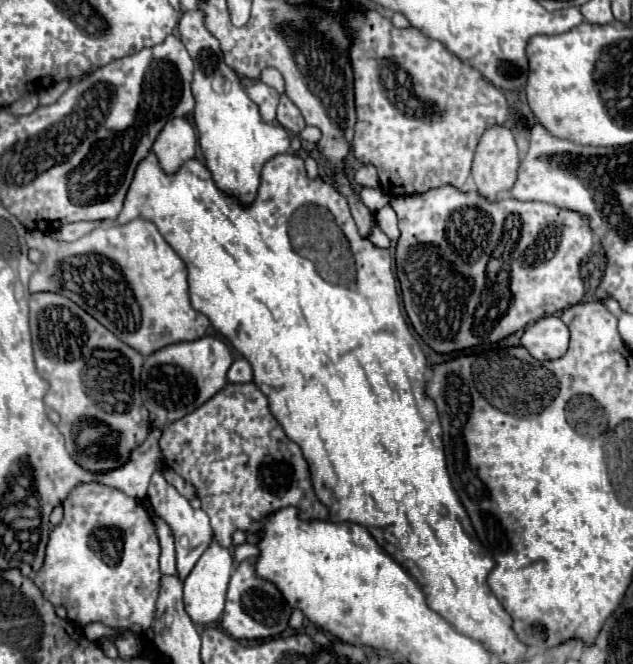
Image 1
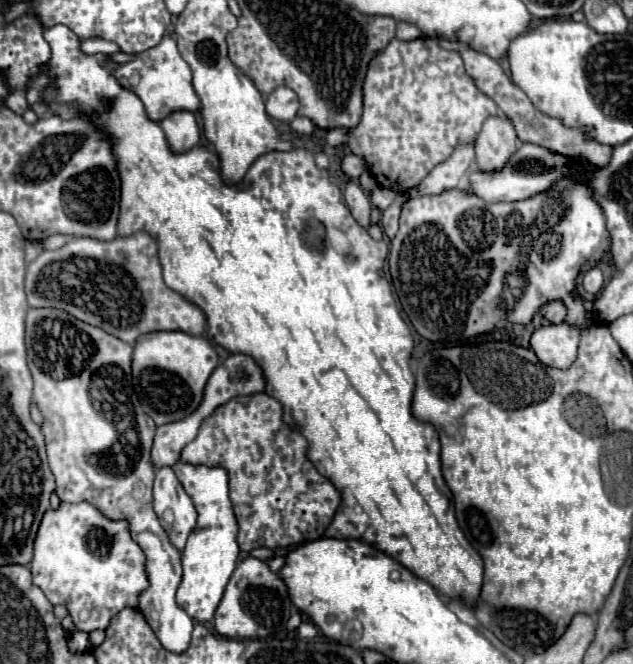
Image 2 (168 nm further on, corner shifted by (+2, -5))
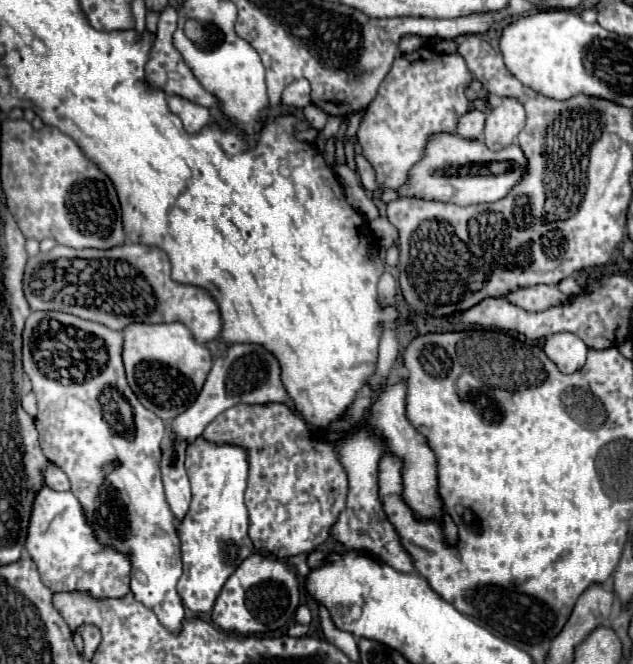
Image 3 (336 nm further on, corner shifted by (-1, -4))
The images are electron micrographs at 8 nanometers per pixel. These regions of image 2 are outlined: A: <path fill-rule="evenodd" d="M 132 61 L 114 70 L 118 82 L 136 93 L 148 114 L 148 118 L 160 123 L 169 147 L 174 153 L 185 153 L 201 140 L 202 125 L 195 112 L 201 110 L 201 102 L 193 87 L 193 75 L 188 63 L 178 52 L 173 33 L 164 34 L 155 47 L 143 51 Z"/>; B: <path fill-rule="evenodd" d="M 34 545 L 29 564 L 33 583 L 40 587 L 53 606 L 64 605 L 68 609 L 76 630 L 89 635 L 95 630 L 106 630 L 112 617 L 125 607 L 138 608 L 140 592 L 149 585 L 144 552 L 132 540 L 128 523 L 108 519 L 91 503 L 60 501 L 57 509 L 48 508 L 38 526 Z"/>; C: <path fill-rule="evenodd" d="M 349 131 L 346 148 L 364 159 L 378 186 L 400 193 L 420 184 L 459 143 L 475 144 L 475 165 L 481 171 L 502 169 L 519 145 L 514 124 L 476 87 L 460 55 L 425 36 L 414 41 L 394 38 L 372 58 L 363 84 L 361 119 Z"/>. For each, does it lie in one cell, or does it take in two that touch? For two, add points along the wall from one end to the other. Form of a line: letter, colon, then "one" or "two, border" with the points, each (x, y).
A: two, border (194, 112), (184, 109), (173, 110), (159, 122)
B: one
C: two, border (500, 114), (491, 115), (482, 124), (474, 142)

